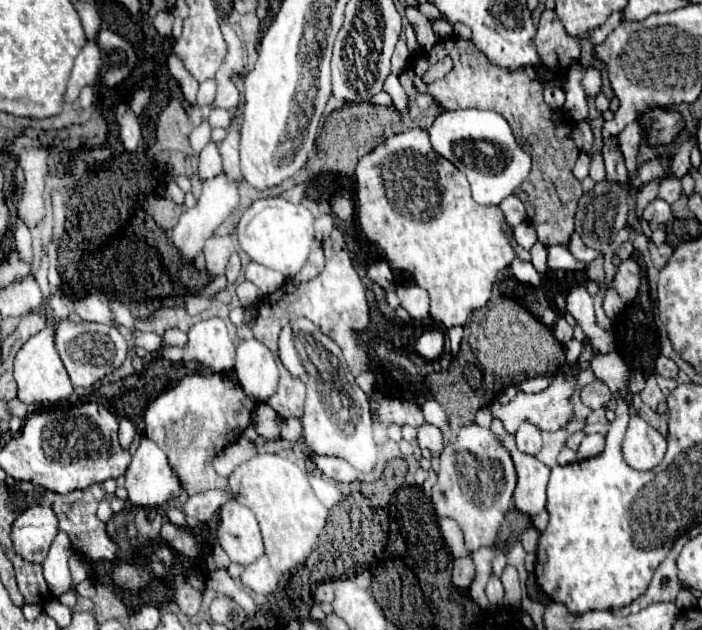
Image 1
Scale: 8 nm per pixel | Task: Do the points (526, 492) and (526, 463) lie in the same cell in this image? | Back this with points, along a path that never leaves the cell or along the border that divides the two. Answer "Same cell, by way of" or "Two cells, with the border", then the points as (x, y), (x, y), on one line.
Same cell, by way of (532, 479)

